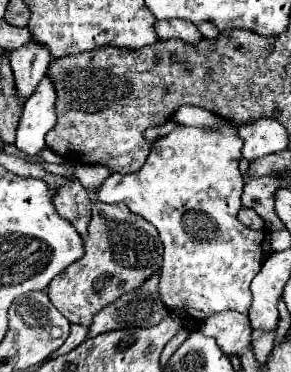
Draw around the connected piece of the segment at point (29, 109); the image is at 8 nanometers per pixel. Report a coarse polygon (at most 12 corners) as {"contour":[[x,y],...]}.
{"contour":[[44,75],[20,117],[16,147],[36,155],[56,125],[56,89]]}

